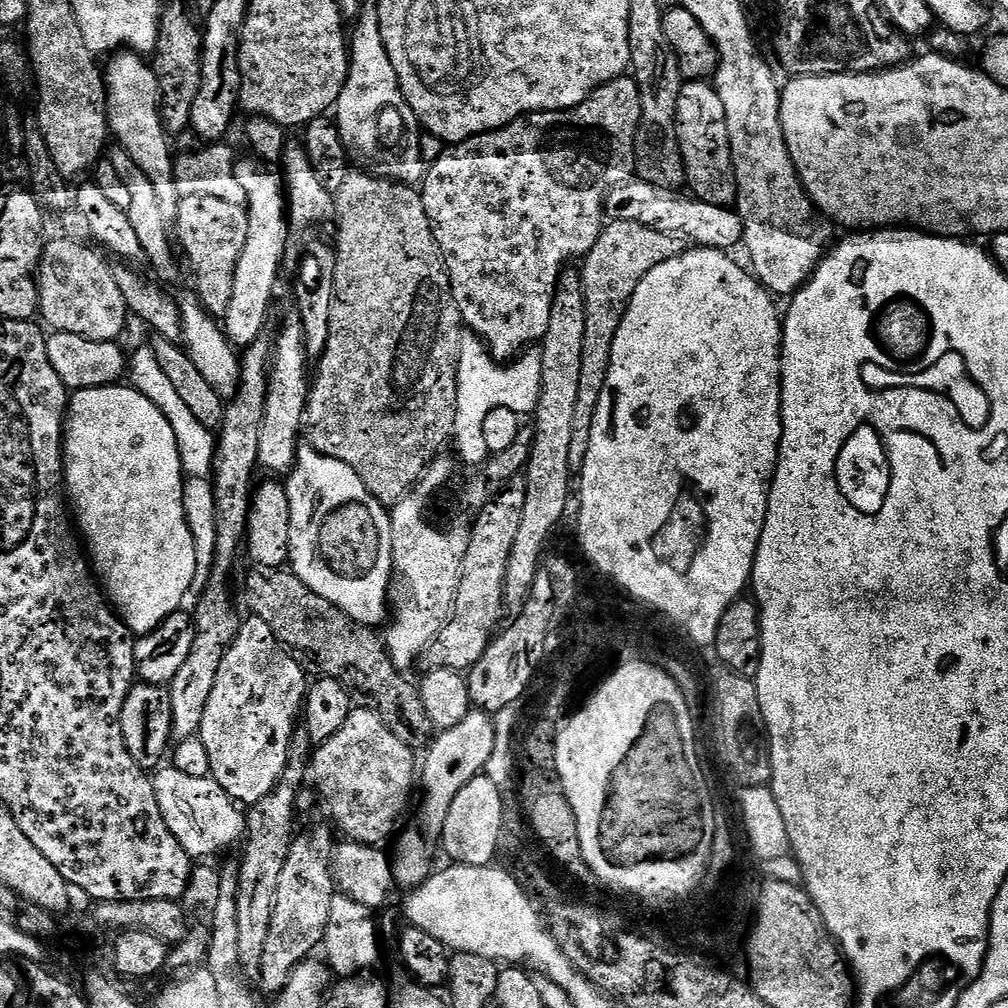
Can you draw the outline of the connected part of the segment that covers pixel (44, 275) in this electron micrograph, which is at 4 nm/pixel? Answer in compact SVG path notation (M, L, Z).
M49 239L45 243L38 277L39 315L44 316L52 332L78 334L87 340L115 341L124 323L130 320L128 304L122 298L122 290L118 290L113 265L108 265L109 261L92 248L76 240Z

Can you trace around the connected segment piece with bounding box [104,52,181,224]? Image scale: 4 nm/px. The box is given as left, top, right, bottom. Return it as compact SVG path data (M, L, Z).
M120 52L105 69L105 87L108 94L108 127L113 139L118 140L117 144L124 152L130 154L134 164L146 174L147 180L154 186L154 194L158 199L158 208L161 211L165 223L175 223L177 207L181 198L177 193L177 184L174 182L175 159L170 156L168 146L169 137L164 130L160 118L160 94L156 76L151 65L137 53Z

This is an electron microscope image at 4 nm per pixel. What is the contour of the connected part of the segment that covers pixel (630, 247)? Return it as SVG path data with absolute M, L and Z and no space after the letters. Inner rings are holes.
M614 220L605 223L598 242L594 242L588 255L583 257L584 268L582 267L580 272L580 280L585 296L586 328L585 341L582 343L582 368L569 452L571 471L579 472L585 464L594 410L605 388L614 338L620 320L628 310L628 301L632 299L642 278L646 278L646 274L650 274L654 266L662 266L662 262L670 262L670 258L680 256L685 250L686 244L681 237L671 236L650 226L642 226L638 222Z

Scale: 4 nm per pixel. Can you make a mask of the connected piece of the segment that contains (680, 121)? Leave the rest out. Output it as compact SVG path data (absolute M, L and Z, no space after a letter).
M707 81L683 83L677 102L677 132L683 156L687 185L704 203L731 207L736 201L736 176L733 170L729 131L722 98Z

